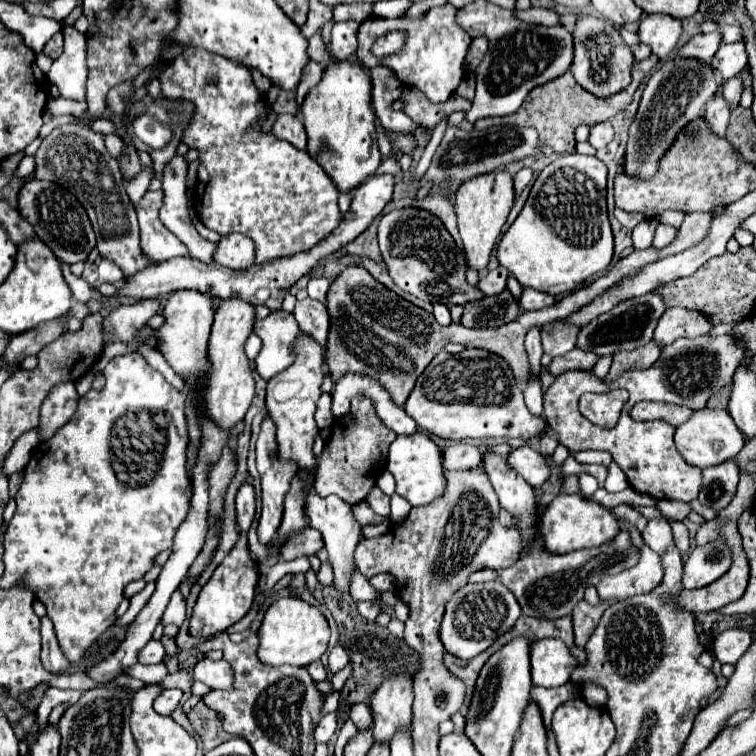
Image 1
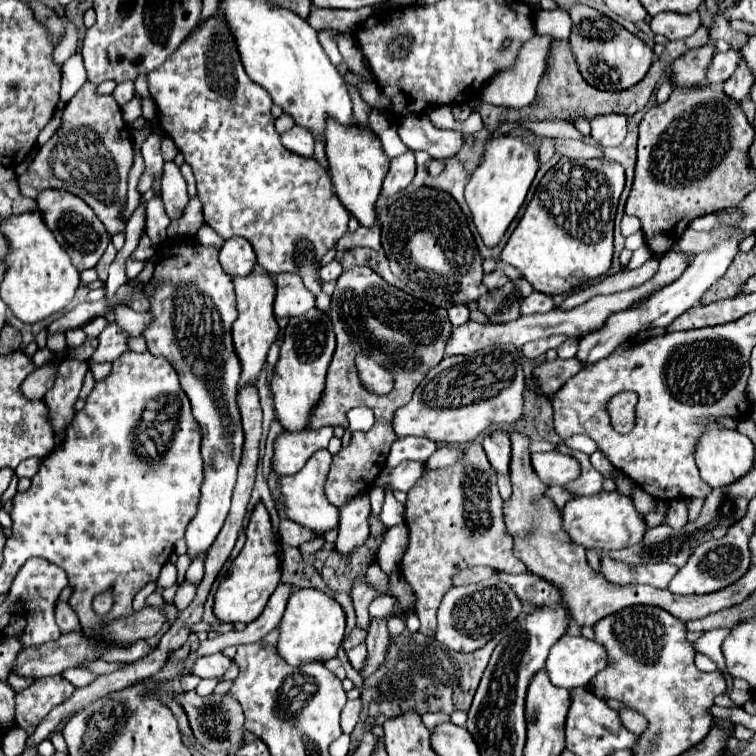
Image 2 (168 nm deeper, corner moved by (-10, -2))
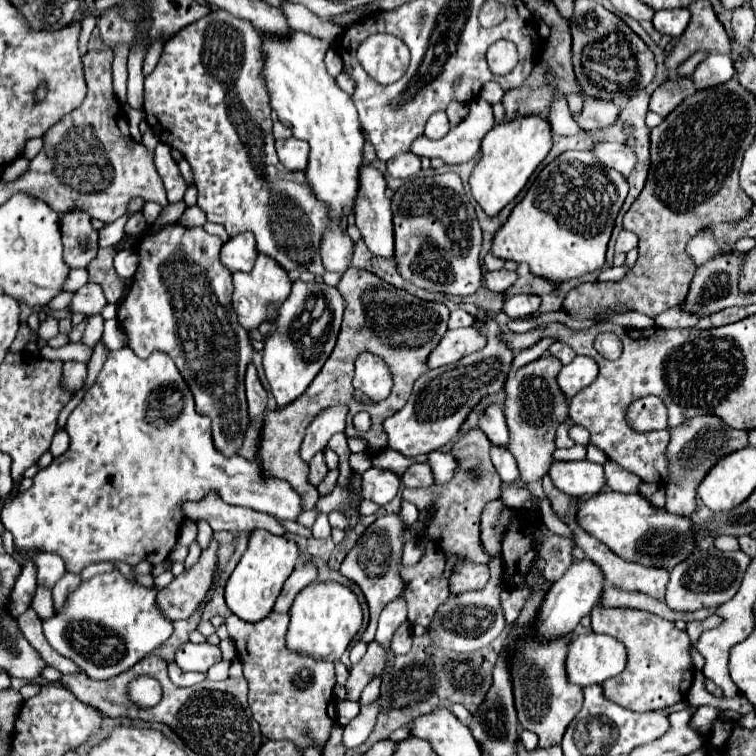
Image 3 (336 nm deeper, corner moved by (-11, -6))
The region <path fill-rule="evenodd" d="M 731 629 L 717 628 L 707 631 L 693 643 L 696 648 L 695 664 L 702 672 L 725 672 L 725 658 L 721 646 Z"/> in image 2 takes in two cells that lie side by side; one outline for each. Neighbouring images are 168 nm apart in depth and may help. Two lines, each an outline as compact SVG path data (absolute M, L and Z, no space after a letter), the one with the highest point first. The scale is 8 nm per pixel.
M727 628L712 629L712 631L705 632L701 635L702 637L693 643L697 653L703 653L714 661L717 665L717 671L725 672L726 669L721 646L726 636L729 636L730 630Z
M697 653L697 655L695 655L695 664L697 669L702 672L717 671L717 665L715 665L714 661L703 653Z

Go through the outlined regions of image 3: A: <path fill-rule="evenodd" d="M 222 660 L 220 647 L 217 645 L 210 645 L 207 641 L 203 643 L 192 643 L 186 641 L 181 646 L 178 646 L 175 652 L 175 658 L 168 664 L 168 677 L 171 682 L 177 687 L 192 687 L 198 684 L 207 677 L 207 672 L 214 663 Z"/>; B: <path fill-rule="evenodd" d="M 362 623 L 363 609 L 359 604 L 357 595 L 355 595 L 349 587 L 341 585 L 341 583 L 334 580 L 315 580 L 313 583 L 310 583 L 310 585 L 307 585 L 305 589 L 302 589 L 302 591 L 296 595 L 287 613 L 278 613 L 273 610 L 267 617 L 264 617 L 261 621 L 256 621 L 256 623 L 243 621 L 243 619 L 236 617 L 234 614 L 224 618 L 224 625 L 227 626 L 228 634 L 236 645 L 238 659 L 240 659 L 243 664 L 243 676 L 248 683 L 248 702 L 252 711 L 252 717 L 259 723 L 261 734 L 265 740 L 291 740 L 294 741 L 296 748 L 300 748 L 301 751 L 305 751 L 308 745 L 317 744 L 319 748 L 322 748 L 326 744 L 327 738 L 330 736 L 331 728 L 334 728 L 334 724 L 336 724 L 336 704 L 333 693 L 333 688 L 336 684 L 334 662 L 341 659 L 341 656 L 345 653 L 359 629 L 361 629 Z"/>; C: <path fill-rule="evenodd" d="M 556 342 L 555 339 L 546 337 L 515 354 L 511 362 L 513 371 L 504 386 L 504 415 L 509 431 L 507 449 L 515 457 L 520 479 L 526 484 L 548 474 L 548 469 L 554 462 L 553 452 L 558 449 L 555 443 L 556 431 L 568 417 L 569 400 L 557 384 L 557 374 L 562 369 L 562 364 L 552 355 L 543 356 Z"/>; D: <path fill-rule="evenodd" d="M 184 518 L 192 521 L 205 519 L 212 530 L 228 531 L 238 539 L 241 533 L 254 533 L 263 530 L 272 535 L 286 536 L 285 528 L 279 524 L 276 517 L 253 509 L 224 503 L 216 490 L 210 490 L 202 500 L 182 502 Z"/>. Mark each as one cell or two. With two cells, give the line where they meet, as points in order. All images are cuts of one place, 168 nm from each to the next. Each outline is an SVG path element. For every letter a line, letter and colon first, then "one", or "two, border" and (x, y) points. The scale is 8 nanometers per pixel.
A: two, border (174, 659), (185, 671), (205, 672)
B: two, border (289, 612), (285, 644), (294, 652), (333, 662)
C: two, border (542, 356), (527, 364), (513, 371)
D: one

